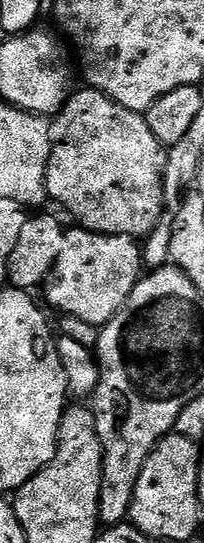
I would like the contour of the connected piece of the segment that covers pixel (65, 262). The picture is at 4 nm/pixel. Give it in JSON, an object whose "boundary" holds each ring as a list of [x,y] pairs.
{"boundary":[[[88,230],[78,231],[74,240],[65,245],[63,254],[59,254],[59,262],[54,266],[51,279],[48,281],[49,304],[58,308],[58,313],[83,318],[83,322],[104,326],[109,323],[116,312],[125,307],[131,290],[143,275],[143,248],[132,236],[107,236]]]}

